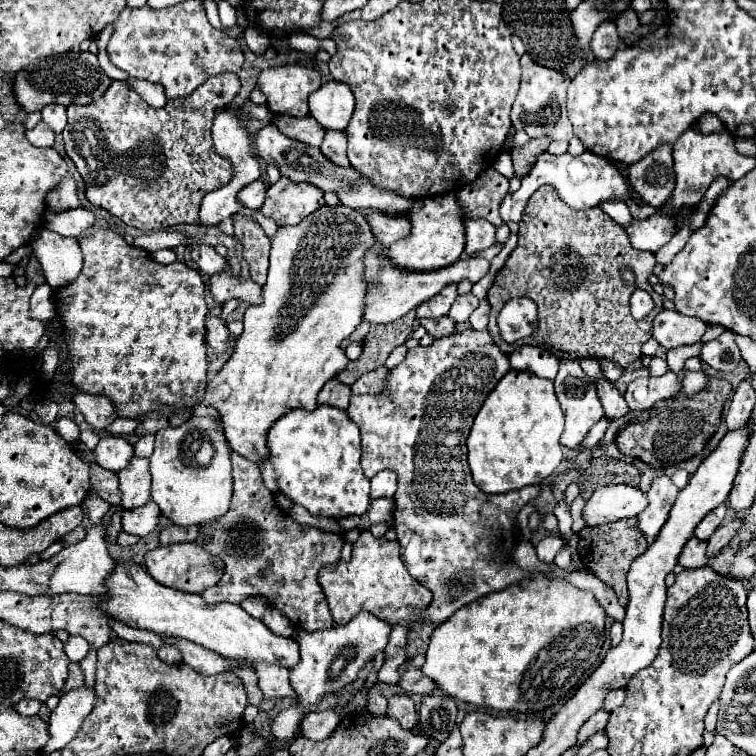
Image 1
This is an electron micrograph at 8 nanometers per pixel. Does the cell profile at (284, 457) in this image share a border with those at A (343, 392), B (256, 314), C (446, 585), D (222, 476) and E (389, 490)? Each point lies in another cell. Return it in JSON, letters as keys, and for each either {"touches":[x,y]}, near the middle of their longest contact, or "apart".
{"A":{"touches":[332,405]},"B":{"touches":[278,418]},"C":{"touches":[361,442]},"D":"apart","E":{"touches":[369,489]}}

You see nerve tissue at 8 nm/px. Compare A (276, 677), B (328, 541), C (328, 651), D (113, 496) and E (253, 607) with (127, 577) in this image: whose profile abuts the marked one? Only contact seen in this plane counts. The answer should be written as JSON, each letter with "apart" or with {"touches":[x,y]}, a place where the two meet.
{"A":{"touches":[272,665]},"B":{"touches":[218,603]},"C":{"touches":[299,653]},"D":"apart","E":{"touches":[248,613]}}

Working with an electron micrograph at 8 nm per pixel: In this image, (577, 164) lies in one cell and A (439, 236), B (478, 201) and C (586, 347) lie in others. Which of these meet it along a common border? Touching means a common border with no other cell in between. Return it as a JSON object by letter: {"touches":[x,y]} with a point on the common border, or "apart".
{"A":"apart","B":{"touches":[499,206]},"C":{"touches":[558,198]}}

